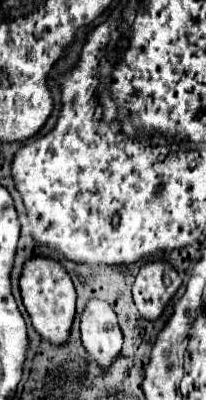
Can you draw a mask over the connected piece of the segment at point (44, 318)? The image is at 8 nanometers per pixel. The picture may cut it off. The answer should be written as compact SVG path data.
M34 255L24 263L24 267L20 271L18 285L20 285L22 303L32 319L34 329L54 345L66 343L66 339L70 335L72 321L74 321L74 313L76 313L76 309L74 309L76 307L76 291L74 291L72 279L66 273L66 269L56 259L50 259L44 255Z

